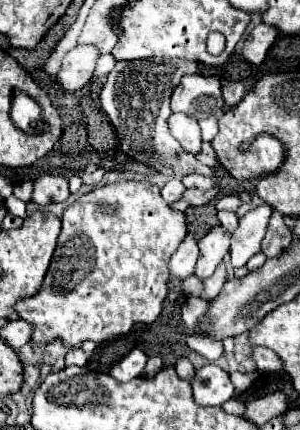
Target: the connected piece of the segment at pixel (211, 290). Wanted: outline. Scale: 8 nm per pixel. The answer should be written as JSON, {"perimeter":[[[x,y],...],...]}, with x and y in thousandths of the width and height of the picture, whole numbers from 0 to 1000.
{"perimeter":[[[733,612],[733,621],[680,653],[680,677],[667,691],[687,691],[687,695],[707,695],[733,681],[733,653],[753,644],[753,616]]]}

